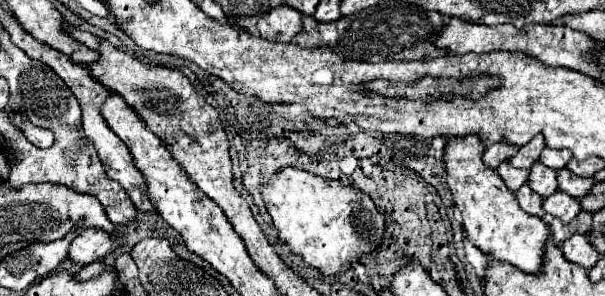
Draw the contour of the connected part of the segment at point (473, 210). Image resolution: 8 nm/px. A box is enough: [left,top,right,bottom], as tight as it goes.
[444,135,550,273]

